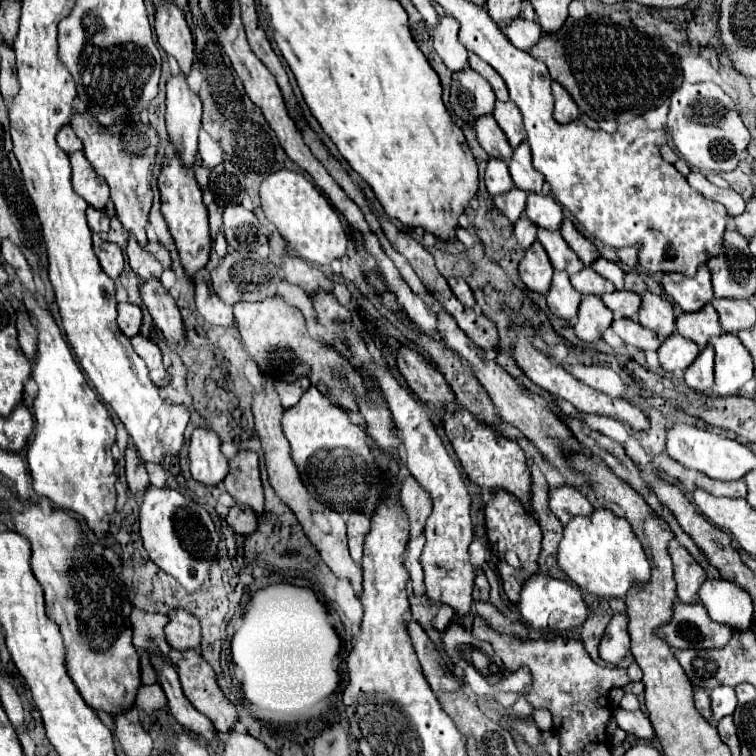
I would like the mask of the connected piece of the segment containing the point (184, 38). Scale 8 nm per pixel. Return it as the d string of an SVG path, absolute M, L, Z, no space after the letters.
M160 2L156 8L156 36L162 50L174 56L180 72L188 76L194 62L194 40L176 2Z

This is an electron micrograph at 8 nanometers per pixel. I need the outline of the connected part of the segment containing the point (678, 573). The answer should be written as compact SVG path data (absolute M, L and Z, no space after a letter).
M672 538L672 542L668 544L668 554L670 554L672 564L674 564L678 600L686 602L686 604L696 602L698 600L698 588L706 580L704 568L688 554L688 550L684 550L684 546L680 546L676 542L676 538Z

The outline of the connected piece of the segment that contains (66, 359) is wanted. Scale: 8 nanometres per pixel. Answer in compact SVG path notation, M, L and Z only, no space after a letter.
M10 240L2 242L2 258L16 270L24 290L24 306L30 322L38 330L38 358L32 364L32 378L38 384L38 396L34 400L36 432L28 446L28 466L32 476L32 488L38 496L48 498L56 508L70 510L86 520L90 530L104 538L110 528L110 516L116 506L116 464L112 458L112 444L116 440L116 428L108 416L106 406L98 394L88 386L82 370L78 368L66 340L62 338L50 310L42 308L32 294L36 294L32 270L22 256L20 248Z

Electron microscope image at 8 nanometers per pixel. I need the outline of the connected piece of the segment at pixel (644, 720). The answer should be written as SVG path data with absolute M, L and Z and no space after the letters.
M620 706L614 708L612 712L616 724L628 732L628 734L634 734L636 738L650 738L654 736L654 730L652 730L652 724L648 720L648 716L642 712L642 710L634 710L634 712L628 712L628 710L622 710Z

